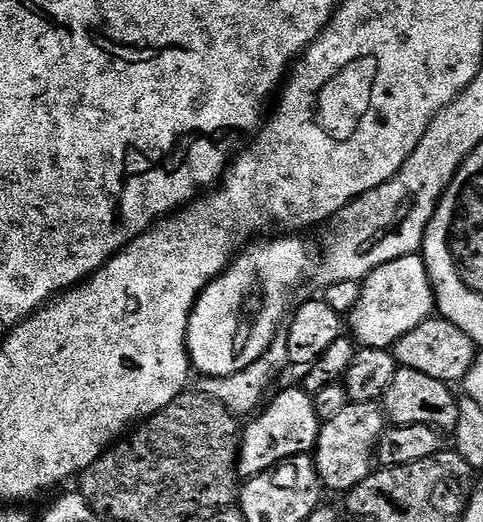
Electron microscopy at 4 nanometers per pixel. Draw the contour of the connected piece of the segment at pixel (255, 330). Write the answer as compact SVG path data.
M278 236L282 237L276 238L275 241L258 239L247 244L230 262L230 266L198 296L194 310L190 312L186 349L190 353L191 366L197 372L199 369L203 378L227 377L247 369L253 361L265 355L270 350L270 344L275 341L274 328L278 324L281 326L287 316L286 304L290 301L290 292L293 291L295 283L310 269L310 249L298 238L301 236Z

